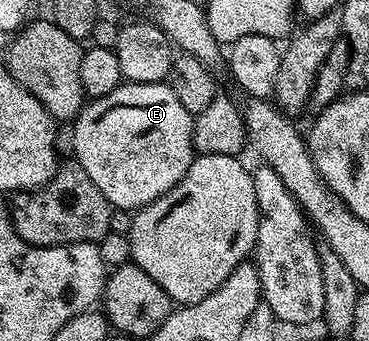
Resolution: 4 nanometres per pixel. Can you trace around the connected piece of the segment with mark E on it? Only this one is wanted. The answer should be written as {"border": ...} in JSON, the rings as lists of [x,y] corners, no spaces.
{"border":[[[124,83],[109,95],[88,100],[79,110],[73,122],[75,134],[71,145],[75,148],[74,160],[89,175],[93,187],[105,195],[105,199],[116,209],[138,211],[153,203],[165,191],[169,191],[183,178],[196,156],[195,146],[191,144],[193,115],[181,107],[177,95],[166,83]]]}

